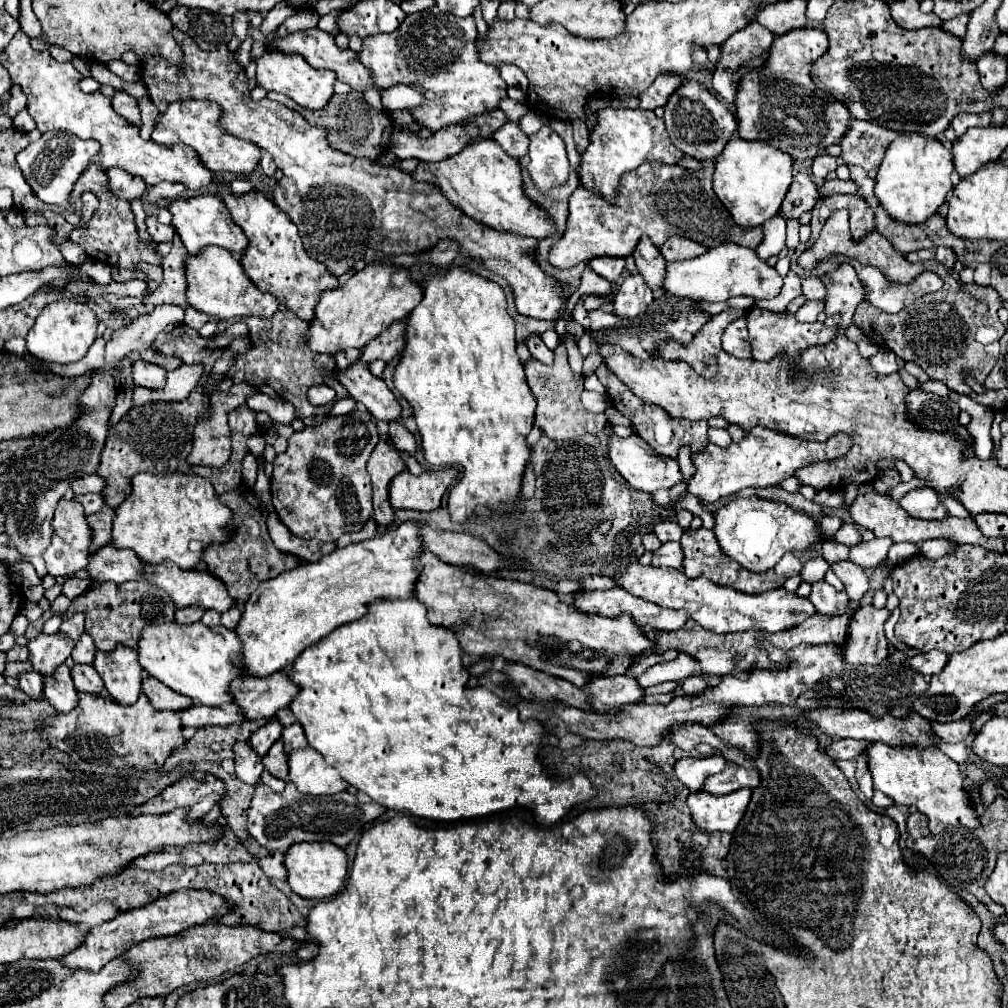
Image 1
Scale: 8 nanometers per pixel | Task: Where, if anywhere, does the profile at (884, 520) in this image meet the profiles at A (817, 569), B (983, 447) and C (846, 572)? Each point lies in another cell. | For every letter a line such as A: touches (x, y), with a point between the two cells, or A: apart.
A: apart
B: apart
C: apart

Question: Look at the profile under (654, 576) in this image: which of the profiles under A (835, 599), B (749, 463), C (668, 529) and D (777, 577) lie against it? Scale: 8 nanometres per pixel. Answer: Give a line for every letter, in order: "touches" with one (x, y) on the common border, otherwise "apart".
A: touches (812, 604)
B: apart
C: apart
D: touches (728, 585)

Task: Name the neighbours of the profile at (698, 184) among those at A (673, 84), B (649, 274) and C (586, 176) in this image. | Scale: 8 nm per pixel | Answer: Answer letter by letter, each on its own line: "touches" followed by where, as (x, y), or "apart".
A: apart
B: touches (639, 240)
C: touches (620, 179)

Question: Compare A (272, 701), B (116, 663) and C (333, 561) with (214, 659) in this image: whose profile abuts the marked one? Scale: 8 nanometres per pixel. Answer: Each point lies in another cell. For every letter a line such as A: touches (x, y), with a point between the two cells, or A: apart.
A: touches (228, 686)
B: touches (138, 661)
C: touches (235, 653)

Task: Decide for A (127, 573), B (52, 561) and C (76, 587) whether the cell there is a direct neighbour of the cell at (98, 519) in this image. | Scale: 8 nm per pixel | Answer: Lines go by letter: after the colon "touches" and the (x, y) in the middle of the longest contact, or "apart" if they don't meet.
A: touches (101, 546)
B: touches (90, 532)
C: apart

